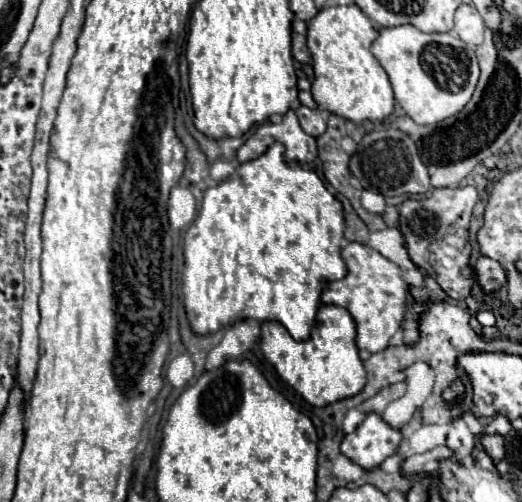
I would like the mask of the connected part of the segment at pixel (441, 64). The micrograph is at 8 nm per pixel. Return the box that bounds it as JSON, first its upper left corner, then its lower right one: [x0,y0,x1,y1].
[370,24,480,124]

